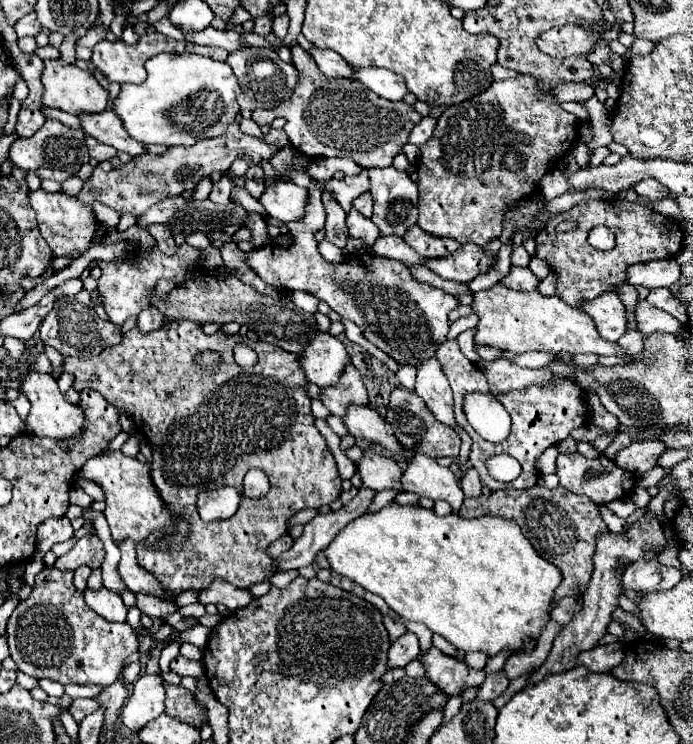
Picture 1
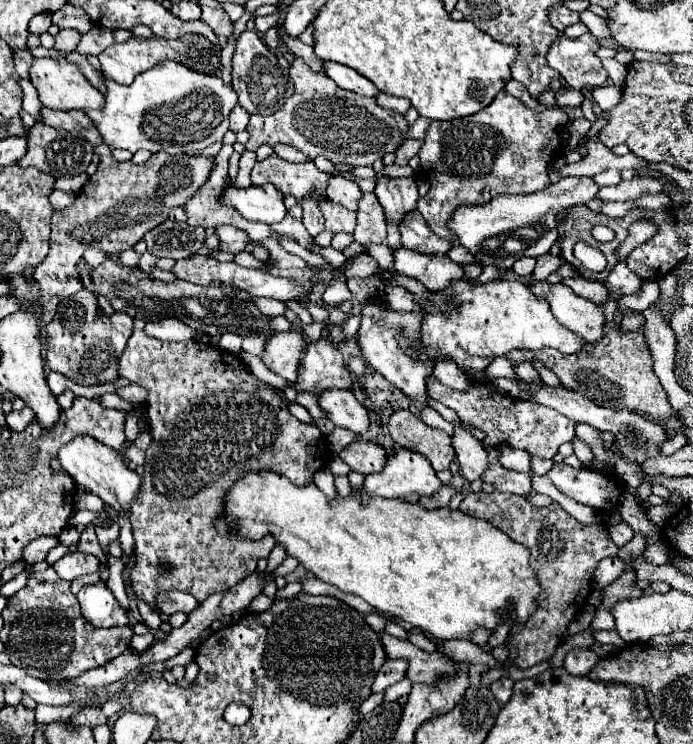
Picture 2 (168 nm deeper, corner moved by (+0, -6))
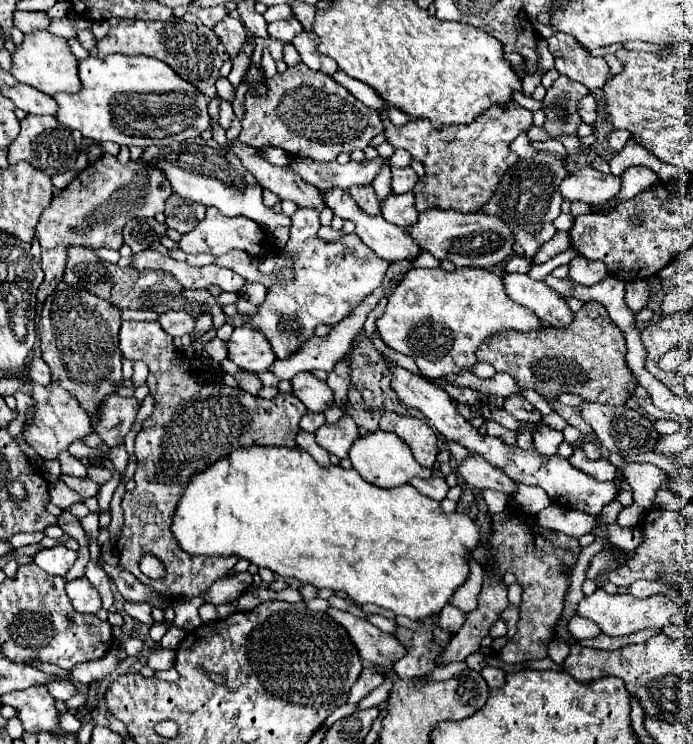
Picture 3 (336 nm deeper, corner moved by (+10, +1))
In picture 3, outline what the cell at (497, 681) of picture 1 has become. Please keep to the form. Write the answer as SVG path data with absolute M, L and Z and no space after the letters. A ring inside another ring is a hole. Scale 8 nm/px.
M486 665L486 667L482 669L482 677L486 679L486 683L488 683L490 689L496 689L496 687L502 687L502 685L504 685L504 671L502 671L500 667L490 667L490 665Z

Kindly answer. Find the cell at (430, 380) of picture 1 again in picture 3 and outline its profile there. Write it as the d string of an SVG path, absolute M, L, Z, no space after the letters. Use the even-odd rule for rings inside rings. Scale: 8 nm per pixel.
M468 453L468 457L458 463L458 475L466 485L474 489L490 487L508 495L516 491L512 479L508 479L508 475L504 475L502 469L492 467L492 463L488 463L482 455L476 453Z

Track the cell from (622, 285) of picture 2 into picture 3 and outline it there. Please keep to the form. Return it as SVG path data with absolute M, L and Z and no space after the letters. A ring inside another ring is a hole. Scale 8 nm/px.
M574 257L570 261L570 279L580 285L596 285L608 275L608 267L602 261L586 261L584 257Z

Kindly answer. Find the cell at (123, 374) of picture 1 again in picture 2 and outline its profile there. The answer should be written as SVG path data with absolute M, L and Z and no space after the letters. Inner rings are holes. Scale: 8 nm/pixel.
M134 330L130 340L128 340L128 346L120 358L120 376L128 378L130 382L134 384L140 384L148 390L148 404L144 404L144 410L148 412L148 426L150 426L150 436L152 436L152 444L148 446L146 450L146 462L144 462L144 482L140 486L140 492L138 492L138 498L134 500L134 506L130 508L130 522L132 522L132 534L134 534L134 542L136 542L136 548L134 548L134 554L136 554L136 566L132 568L130 572L130 580L132 580L132 588L134 592L138 594L138 598L142 598L146 604L154 606L156 604L156 594L158 592L170 592L170 590L182 590L182 592L188 592L192 594L200 604L214 592L222 592L222 590L230 590L234 584L242 582L242 578L246 578L246 574L252 574L256 570L256 560L260 558L268 558L270 550L274 548L274 540L272 538L262 538L258 542L250 542L250 540L238 540L238 538L220 538L218 534L214 534L214 518L218 516L218 512L222 512L222 494L236 482L242 478L244 472L240 470L262 470L262 468L270 468L278 474L284 474L286 478L290 478L294 484L306 484L312 480L312 474L320 468L326 466L326 460L328 460L328 446L326 446L326 436L312 424L304 424L300 422L298 418L294 418L290 412L288 412L288 406L284 404L284 400L280 396L274 394L272 388L268 388L266 384L262 384L246 366L244 362L234 356L234 354L226 354L226 350L220 350L218 346L212 346L212 344L204 344L204 342L198 342L198 340L186 340L186 342L162 342L162 340L156 340L156 338L150 338L146 336L144 330ZM160 562L168 562L172 566L172 572L168 572L166 576L160 576L158 574L158 564Z

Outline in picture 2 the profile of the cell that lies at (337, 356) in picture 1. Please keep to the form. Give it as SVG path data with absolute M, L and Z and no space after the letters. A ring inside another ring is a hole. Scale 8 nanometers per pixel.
M282 332L268 338L262 354L262 362L268 370L276 372L288 382L296 382L300 354L306 348L306 336L300 332Z

